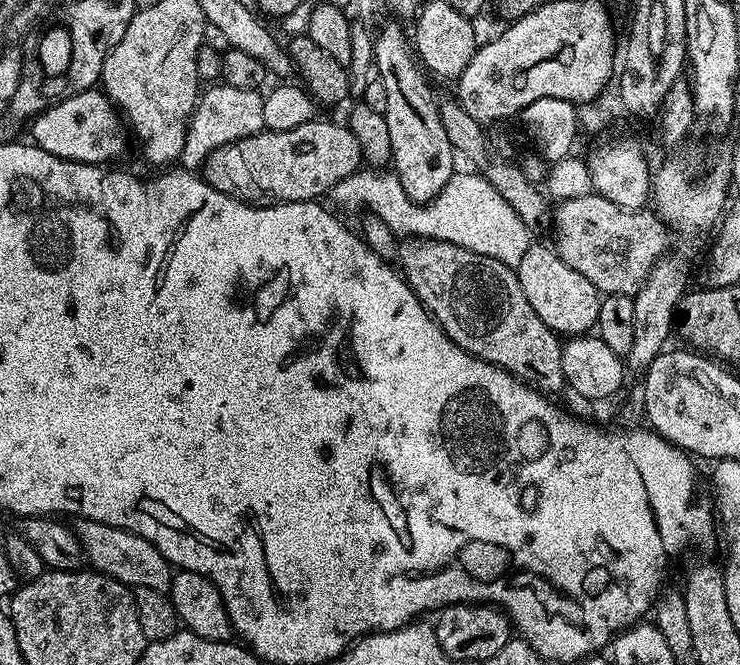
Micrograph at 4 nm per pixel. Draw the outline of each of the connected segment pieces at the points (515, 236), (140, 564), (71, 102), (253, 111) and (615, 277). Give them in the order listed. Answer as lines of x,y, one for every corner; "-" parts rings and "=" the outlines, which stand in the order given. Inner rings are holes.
357,170
334,185
330,196
336,199
337,209
358,208
378,214
397,237
450,242
515,266
522,262
522,254
528,249
529,228
490,182
475,171
467,171
453,174
450,182
446,182
444,189
428,204
415,204
406,190
402,190
402,182
392,170
=
77,519
74,524
74,535
84,552
84,560
96,567
101,576
108,576
119,584
126,584
133,589
149,588
167,593
172,586
173,565
146,538
133,532
127,532
102,522
=
89,90
74,94
60,103
50,106
39,116
31,121
32,136
31,143
36,147
46,150
63,160
74,160
77,164
95,164
97,166
107,165
107,160
112,160
124,148
124,136
120,133
122,120
118,115
113,103
100,90
=
218,86
209,87
212,89
210,89
209,92
207,89
207,91
205,91
203,95
201,95
199,99
197,99
196,111
193,112
192,119
188,123
188,133
185,134
184,136
184,149
182,150
182,154
180,155
180,158
179,158
179,163
183,165
185,169
188,169
188,170
199,169
201,165
203,165
205,158
208,157
208,155
210,155
210,153
212,153
212,151
214,151
215,148
221,148
221,146
223,146
224,144
233,144
234,141
241,140
242,137
244,136
253,136
255,132
261,131
262,121
260,118
260,105
262,103
262,96
259,91
256,91
256,90
252,91
250,89
236,89
236,88
231,88
227,86
220,86
220,88
214,88
214,87
218,87
=
591,194
559,201
554,208
554,224
555,220
554,251
566,266
578,270
582,278
590,278
601,294
635,297
667,253
670,229
655,211
623,208
605,196

